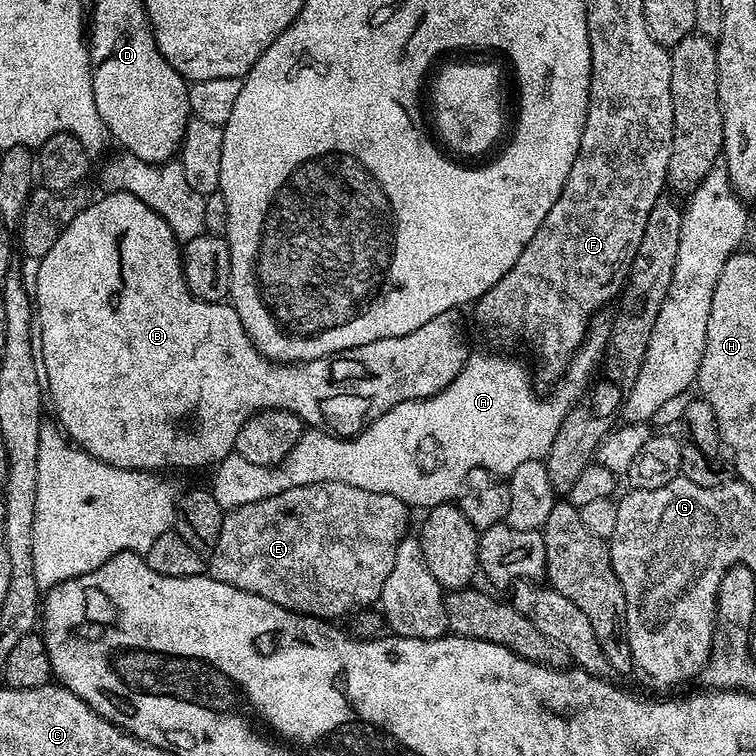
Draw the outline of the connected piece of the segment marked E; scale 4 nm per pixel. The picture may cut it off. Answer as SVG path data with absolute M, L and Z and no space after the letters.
M318 482L297 488L288 488L282 494L262 498L262 502L250 502L241 508L233 508L222 522L222 530L218 534L218 542L212 548L206 560L206 572L218 582L226 582L226 586L234 586L238 590L246 590L250 594L258 594L258 598L266 598L266 602L274 602L288 612L301 612L304 616L316 616L320 620L335 621L335 616L344 616L351 608L365 609L377 603L382 594L382 586L386 586L386 578L394 567L394 554L400 541L404 539L408 528L409 505L399 500L394 494L382 494L374 490L362 490L358 486L350 486L346 482Z

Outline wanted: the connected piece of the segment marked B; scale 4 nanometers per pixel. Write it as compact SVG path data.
M109 192L101 195L101 200L93 199L66 230L46 250L46 254L35 265L36 292L34 288L34 320L38 325L38 360L42 365L42 376L46 381L46 392L50 404L56 407L56 416L60 419L59 427L70 437L71 443L87 451L96 459L110 466L132 469L162 470L160 468L204 468L215 466L227 456L233 455L238 430L246 426L246 422L254 414L265 412L268 408L281 408L293 412L299 420L312 430L325 430L333 436L351 438L364 431L382 414L386 414L394 406L407 400L421 400L438 394L462 370L468 361L468 336L464 333L464 320L457 309L451 308L430 322L418 326L418 330L410 330L410 334L402 334L398 338L382 338L378 342L366 342L366 346L354 346L345 352L337 352L335 356L323 356L307 360L301 364L282 364L279 360L270 360L263 356L254 346L252 339L242 326L242 318L238 318L231 303L211 304L199 300L188 288L184 277L184 261L182 244L177 240L170 226L158 213L146 206L134 194L125 192Z

